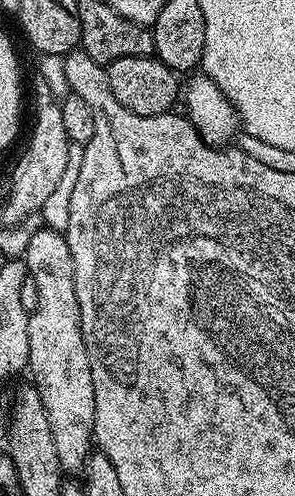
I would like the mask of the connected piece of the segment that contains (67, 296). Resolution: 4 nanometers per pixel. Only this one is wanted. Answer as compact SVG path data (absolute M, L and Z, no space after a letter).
M38 229L26 241L26 254L24 254L26 262L26 271L29 280L34 285L34 305L29 310L30 322L28 323L28 347L30 348L30 364L28 366L29 380L35 389L38 390L40 399L44 403L44 411L48 411L48 424L52 427L52 440L56 442L56 455L60 455L60 463L62 464L62 472L66 475L78 475L85 470L86 460L92 452L92 438L94 436L94 420L96 419L96 391L92 387L92 363L88 359L88 347L84 343L84 335L82 334L82 324L80 323L80 307L76 299L76 275L72 267L72 251L68 251L68 243L66 242L65 232L54 229Z

